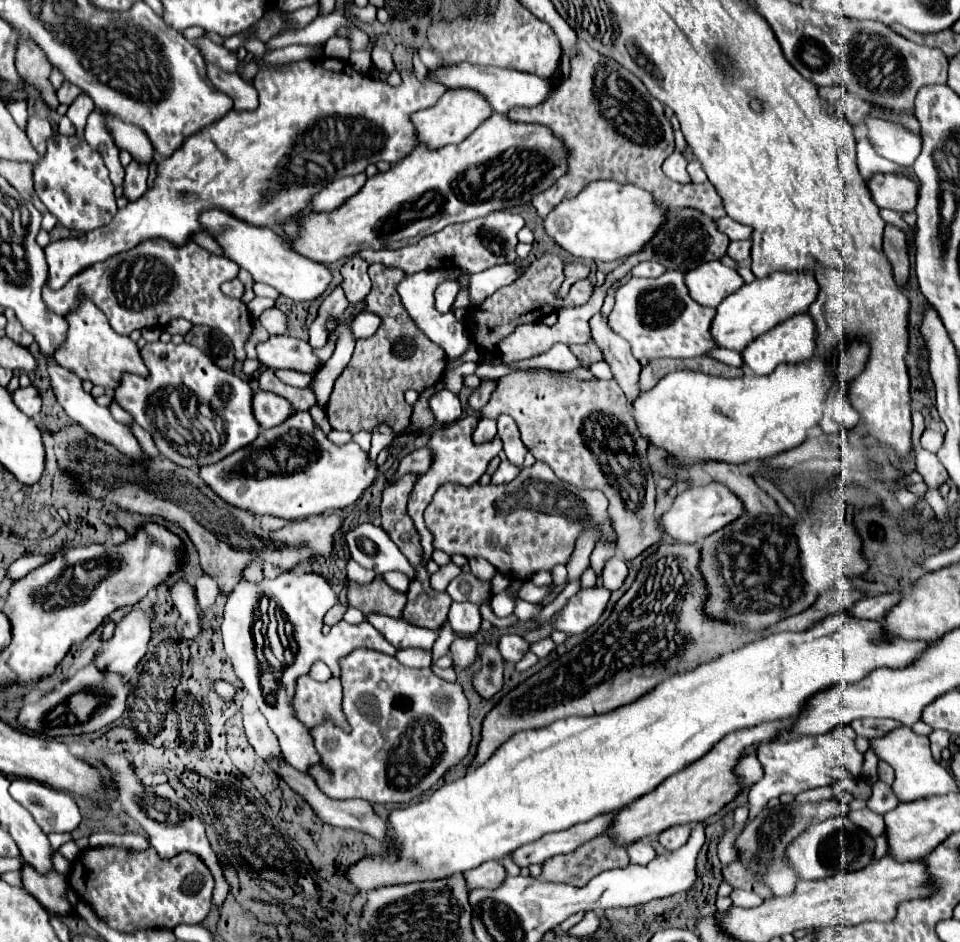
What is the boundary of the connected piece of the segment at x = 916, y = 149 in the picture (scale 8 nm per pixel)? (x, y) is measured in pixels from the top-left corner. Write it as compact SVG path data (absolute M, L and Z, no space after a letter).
M867 118L865 126L869 130L869 140L879 156L901 164L903 168L913 166L921 152L921 138L911 134L899 124L885 122L879 118Z

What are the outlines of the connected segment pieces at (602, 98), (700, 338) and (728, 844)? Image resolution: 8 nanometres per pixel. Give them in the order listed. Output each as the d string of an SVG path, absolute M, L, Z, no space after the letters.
M577 40L575 48L577 50L571 58L573 60L571 62L571 74L557 90L553 90L539 106L511 108L507 112L509 120L513 120L513 122L547 126L553 132L553 136L557 136L563 142L563 146L567 150L567 172L551 188L547 188L541 194L535 194L533 200L531 200L537 214L541 218L545 218L557 204L561 204L567 198L575 198L591 182L615 180L619 184L633 184L633 186L639 186L647 192L653 192L653 196L657 196L657 200L661 200L661 204L669 204L671 208L681 208L681 206L695 208L695 210L711 216L713 220L725 216L723 200L721 200L721 196L717 194L717 190L713 186L707 186L707 188L693 188L691 184L683 186L683 184L671 180L663 172L661 164L675 150L673 128L671 128L671 122L667 120L667 116L663 112L663 104L649 94L645 84L641 84L641 80L635 74L625 70L615 60L599 54L597 50L593 50L583 40Z
M669 270L659 278L631 278L627 284L621 284L615 292L615 306L611 310L611 328L623 336L629 344L631 350L635 354L637 360L655 360L655 358L693 358L693 356L701 356L707 350L715 348L713 340L709 336L709 324L715 316L713 308L705 308L697 302L691 300L685 282L683 282L683 274Z
M837 726L819 736L801 736L793 742L773 742L757 750L757 758L763 766L763 778L749 788L749 818L746 824L738 829L729 829L718 844L717 854L722 867L728 866L737 859L734 847L737 836L744 827L759 814L771 798L781 794L799 794L819 786L833 786L839 778L861 778L863 776L863 754L857 750L855 742L843 734L843 728Z

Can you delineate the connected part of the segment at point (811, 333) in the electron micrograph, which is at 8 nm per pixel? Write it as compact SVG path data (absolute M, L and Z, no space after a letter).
M797 314L751 342L741 354L743 362L757 376L771 374L779 364L805 364L815 356L815 334L815 324L809 314Z

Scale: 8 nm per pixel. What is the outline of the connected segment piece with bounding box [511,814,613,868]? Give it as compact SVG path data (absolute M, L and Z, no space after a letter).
M613 814L595 816L593 820L577 824L573 828L563 830L563 832L545 834L541 840L537 840L533 844L525 844L525 846L517 848L515 852L511 852L511 860L519 868L525 868L525 866L531 866L531 864L543 864L545 860L549 860L557 854L573 852L583 842L589 842L591 838L595 838L599 834L605 834L607 824L611 824L611 820L613 820Z

